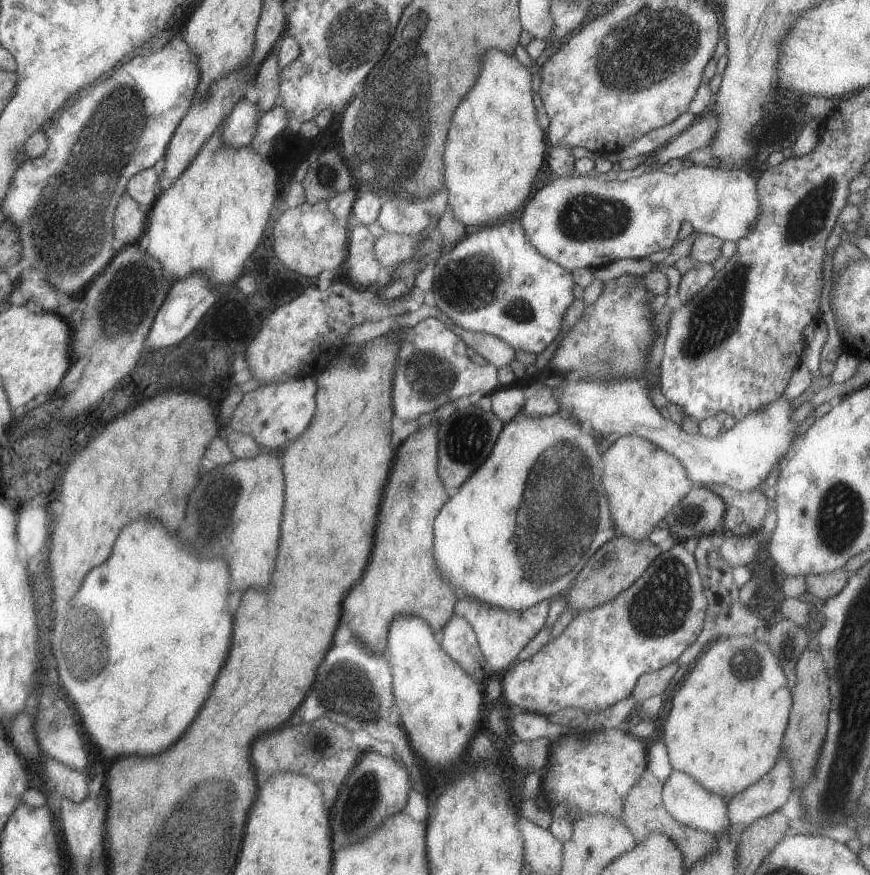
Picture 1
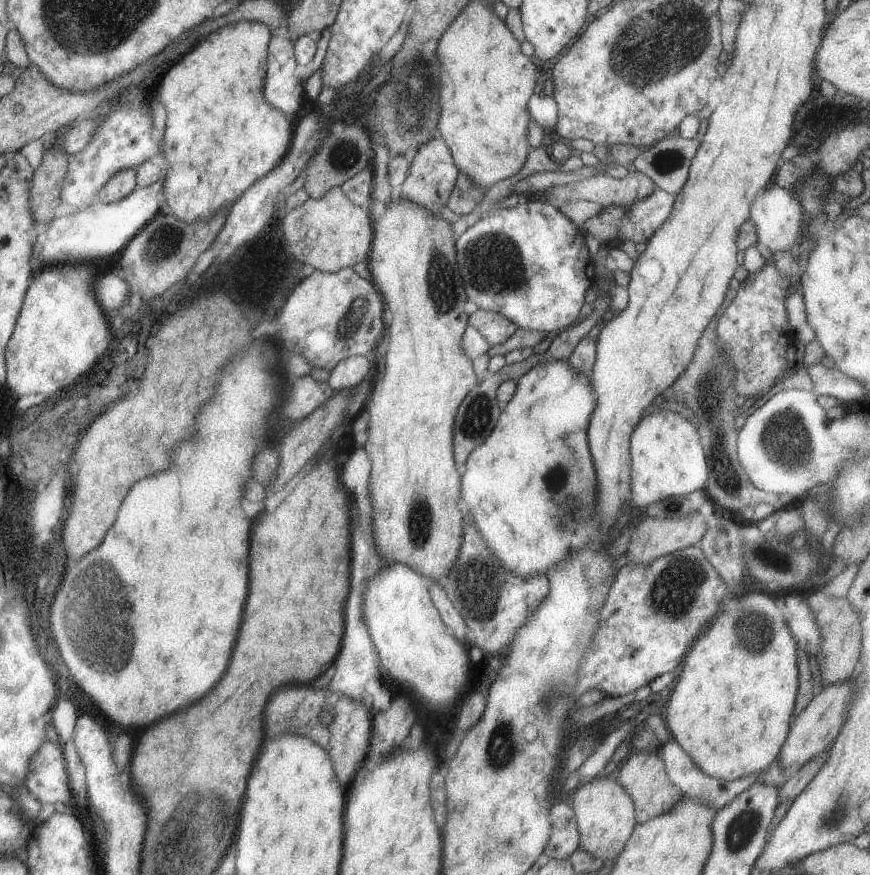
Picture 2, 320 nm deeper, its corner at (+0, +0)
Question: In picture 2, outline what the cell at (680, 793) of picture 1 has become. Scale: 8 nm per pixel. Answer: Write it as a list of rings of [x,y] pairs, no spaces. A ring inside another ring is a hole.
[[[672,738],[664,744],[660,744],[659,753],[664,761],[669,779],[672,781],[674,786],[677,786],[683,792],[683,796],[700,799],[707,805],[714,807],[716,810],[730,804],[730,802],[732,802],[738,794],[740,794],[743,790],[746,790],[746,788],[748,788],[751,784],[754,784],[759,775],[764,774],[771,768],[778,766],[780,763],[780,760],[778,760],[777,757],[772,761],[772,764],[770,764],[766,770],[762,770],[762,772],[754,772],[754,774],[748,774],[748,776],[733,781],[727,781],[704,774],[704,772],[700,770],[700,767],[696,766],[690,756],[686,754],[686,751]]]

